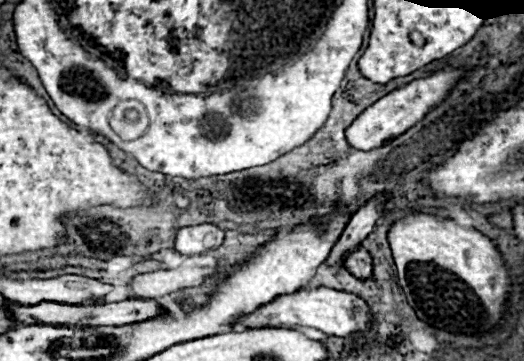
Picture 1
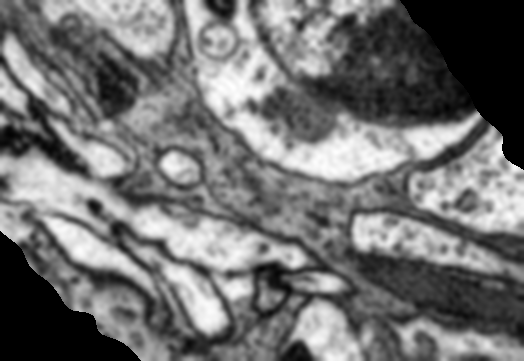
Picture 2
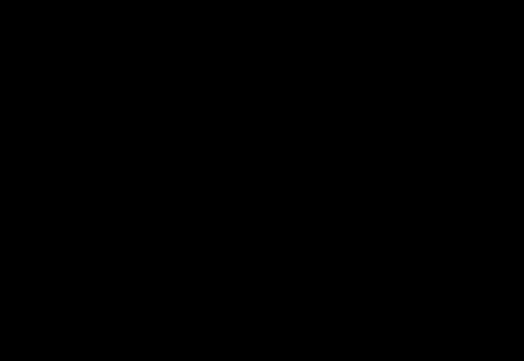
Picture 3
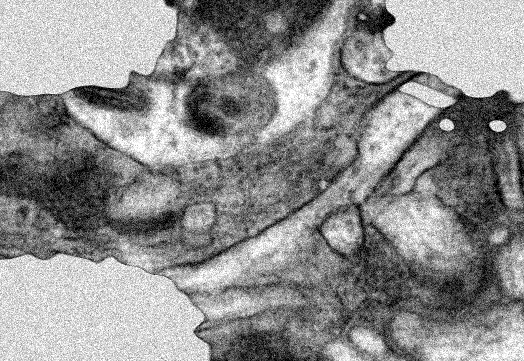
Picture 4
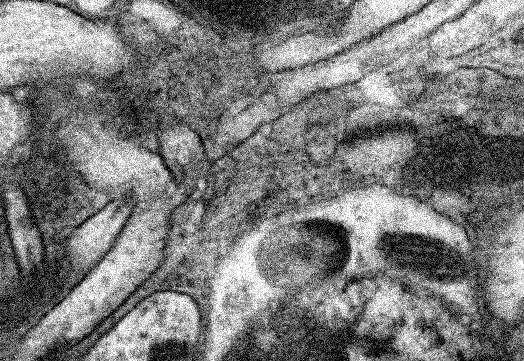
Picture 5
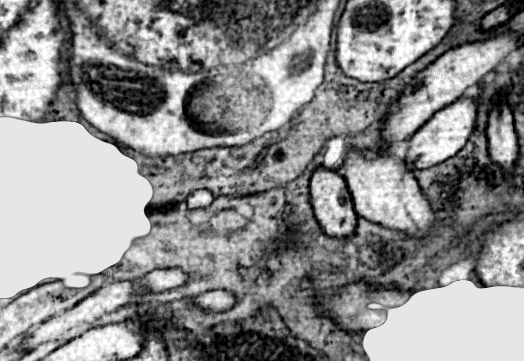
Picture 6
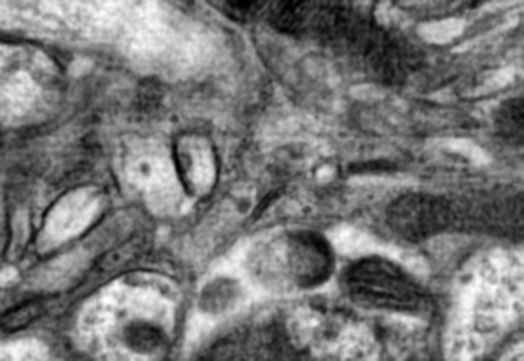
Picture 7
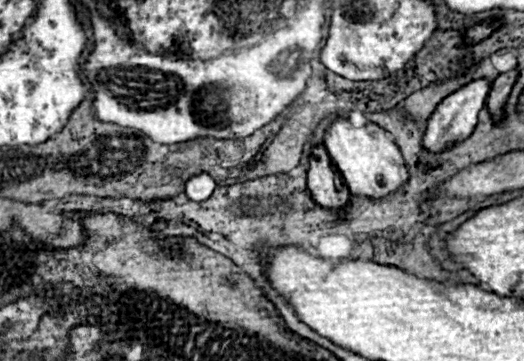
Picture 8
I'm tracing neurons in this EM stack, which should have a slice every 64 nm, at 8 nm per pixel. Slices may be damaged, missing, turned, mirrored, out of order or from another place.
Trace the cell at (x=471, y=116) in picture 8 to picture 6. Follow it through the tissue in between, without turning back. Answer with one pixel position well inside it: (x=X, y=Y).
(x=442, y=137)

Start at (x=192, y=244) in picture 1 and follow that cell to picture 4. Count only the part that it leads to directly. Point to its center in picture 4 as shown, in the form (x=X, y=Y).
(x=200, y=218)

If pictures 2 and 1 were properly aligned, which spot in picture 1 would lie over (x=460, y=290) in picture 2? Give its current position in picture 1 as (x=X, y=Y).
(x=475, y=104)

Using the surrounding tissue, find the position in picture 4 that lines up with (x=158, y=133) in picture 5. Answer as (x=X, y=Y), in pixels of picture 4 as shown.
(x=360, y=240)

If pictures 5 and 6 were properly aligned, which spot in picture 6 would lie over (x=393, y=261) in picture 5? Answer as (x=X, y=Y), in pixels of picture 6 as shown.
(x=141, y=86)

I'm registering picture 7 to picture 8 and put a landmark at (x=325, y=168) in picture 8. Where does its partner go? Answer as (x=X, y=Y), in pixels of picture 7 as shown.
(x=198, y=187)

